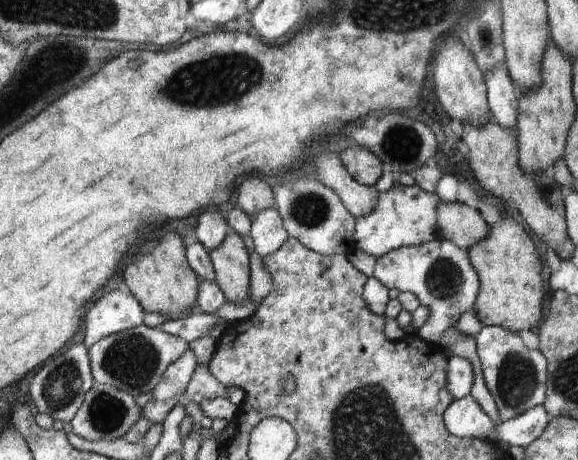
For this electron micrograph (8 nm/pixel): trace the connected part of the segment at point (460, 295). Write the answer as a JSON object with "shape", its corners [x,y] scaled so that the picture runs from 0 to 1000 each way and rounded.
{"shape":[[[756,520],[727,535],[697,535],[671,546],[651,563],[645,604],[652,607],[670,628],[687,628],[692,637],[708,635],[721,643],[728,665],[740,676],[740,691],[721,717],[721,730],[742,748],[760,748],[766,726],[799,691],[806,678],[820,672],[830,626],[830,607],[817,572],[810,561],[810,550],[779,524]]]}

